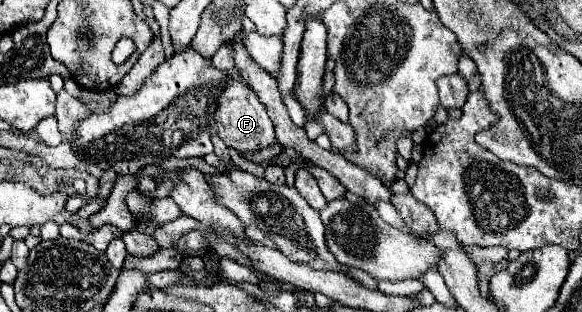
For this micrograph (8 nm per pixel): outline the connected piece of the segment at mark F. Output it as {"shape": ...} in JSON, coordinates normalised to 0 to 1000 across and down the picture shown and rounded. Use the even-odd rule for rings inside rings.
{"shape":[[[402,237],[395,250],[392,276],[385,282],[385,295],[375,314],[371,410],[375,410],[375,436],[388,455],[388,468],[405,474],[412,494],[436,494],[450,474],[474,462],[471,404],[467,404],[467,385],[460,378],[457,346],[450,340],[443,308],[426,282],[426,269],[409,237]]]}

